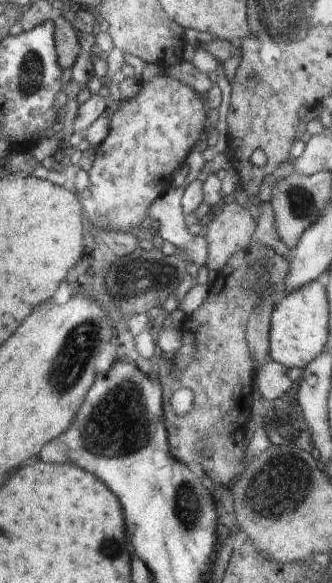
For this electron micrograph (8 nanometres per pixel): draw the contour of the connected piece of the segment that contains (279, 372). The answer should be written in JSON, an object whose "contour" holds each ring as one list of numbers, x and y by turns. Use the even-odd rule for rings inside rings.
{"contour":[[267,360,267,362,254,375,254,384,259,387,261,394,267,400,284,399,291,390,291,378,287,375,287,367]]}

